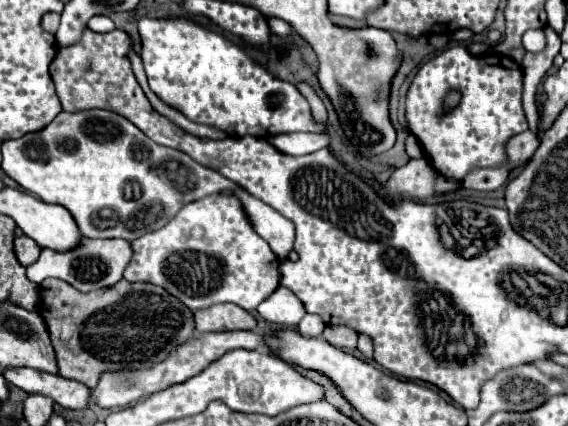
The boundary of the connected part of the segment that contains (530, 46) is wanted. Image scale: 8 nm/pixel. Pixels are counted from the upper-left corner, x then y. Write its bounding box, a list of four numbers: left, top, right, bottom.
[522,29,546,53]

